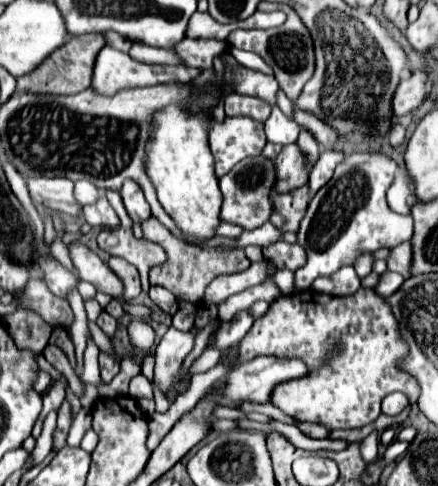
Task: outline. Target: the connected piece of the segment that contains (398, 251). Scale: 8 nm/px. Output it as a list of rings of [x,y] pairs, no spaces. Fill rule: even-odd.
[[[405,241],[405,243],[391,249],[391,253],[387,257],[387,269],[407,277],[409,275],[409,265],[411,265],[411,243]]]

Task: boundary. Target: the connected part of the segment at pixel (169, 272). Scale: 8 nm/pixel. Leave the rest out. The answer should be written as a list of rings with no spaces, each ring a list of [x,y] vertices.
[[[149,217],[147,221],[143,221],[141,229],[143,229],[143,237],[147,237],[153,243],[159,243],[169,257],[169,261],[163,267],[153,267],[151,285],[161,285],[161,287],[169,289],[177,299],[181,299],[185,303],[203,301],[205,287],[215,277],[225,275],[225,273],[239,273],[239,271],[245,271],[251,265],[251,261],[245,257],[243,249],[221,251],[221,249],[203,249],[203,247],[187,245],[187,243],[179,241],[175,235],[171,235],[155,217]]]

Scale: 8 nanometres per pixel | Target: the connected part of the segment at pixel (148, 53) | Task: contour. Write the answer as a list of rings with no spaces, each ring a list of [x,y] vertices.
[[[133,43],[129,55],[141,63],[167,63],[167,65],[185,65],[181,63],[179,55],[171,49],[155,49],[155,47],[147,47],[147,45],[141,45],[141,43]]]

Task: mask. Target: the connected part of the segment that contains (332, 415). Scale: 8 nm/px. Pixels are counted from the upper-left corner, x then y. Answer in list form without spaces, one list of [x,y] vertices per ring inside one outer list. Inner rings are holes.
[[[361,287],[355,295],[347,295],[347,297],[323,295],[313,289],[293,295],[281,295],[269,305],[265,315],[255,319],[253,327],[239,343],[239,349],[241,349],[241,361],[249,361],[259,355],[303,359],[311,367],[311,373],[307,377],[277,385],[273,389],[271,401],[287,415],[295,417],[297,421],[319,423],[325,425],[329,431],[363,427],[367,423],[373,423],[379,417],[383,397],[389,393],[402,392],[409,400],[419,398],[419,387],[415,379],[403,373],[401,369],[397,369],[395,365],[397,359],[401,359],[407,353],[407,345],[403,343],[399,333],[399,323],[395,321],[385,299],[381,299],[373,289]],[[333,345],[343,347],[343,353],[339,357],[333,355]]]

